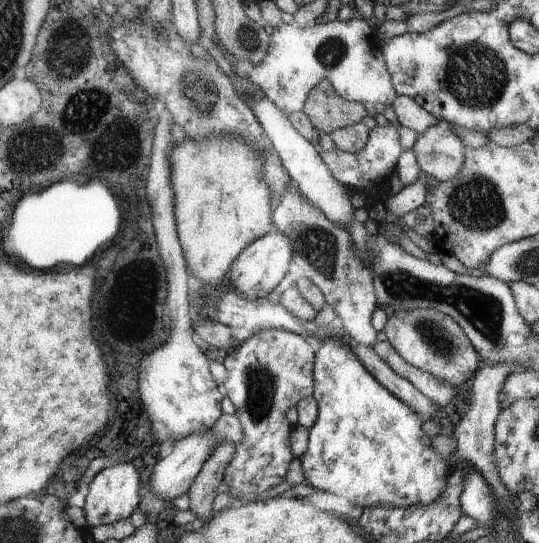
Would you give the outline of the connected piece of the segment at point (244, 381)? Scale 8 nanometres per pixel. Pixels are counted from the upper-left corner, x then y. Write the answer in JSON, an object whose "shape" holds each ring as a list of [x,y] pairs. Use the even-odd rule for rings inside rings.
{"shape":[[[269,329],[249,337],[229,354],[223,365],[228,372],[226,397],[236,409],[243,426],[243,441],[237,443],[235,457],[224,475],[224,484],[233,498],[232,507],[252,502],[261,493],[280,485],[295,458],[290,449],[293,425],[286,413],[299,401],[313,396],[314,345],[295,332]]]}

